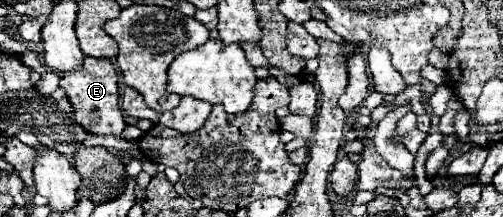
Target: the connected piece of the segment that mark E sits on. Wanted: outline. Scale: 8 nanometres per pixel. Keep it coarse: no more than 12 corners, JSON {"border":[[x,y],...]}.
{"border":[[84,58],[60,86],[90,134],[126,128],[108,58]]}

